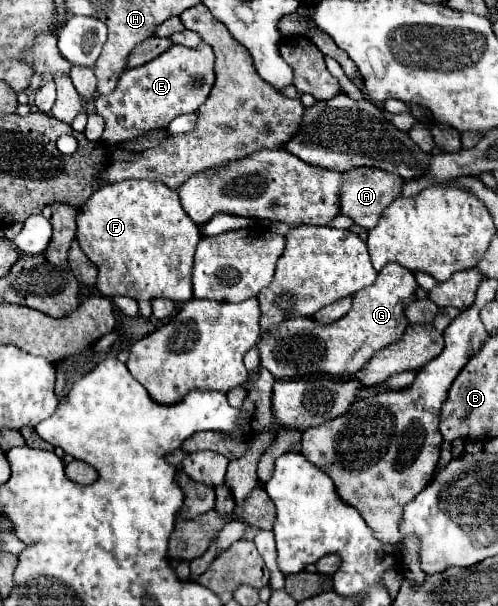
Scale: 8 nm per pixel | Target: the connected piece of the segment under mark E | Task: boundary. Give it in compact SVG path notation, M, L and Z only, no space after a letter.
M175 44L159 58L137 68L127 68L121 74L115 92L111 92L111 96L97 96L95 100L97 114L105 120L103 142L109 146L123 144L149 130L165 130L169 122L181 114L197 112L215 82L213 62L215 56L209 44L201 44L199 48Z

